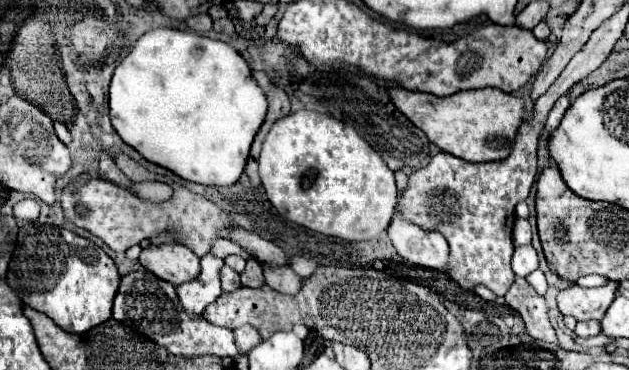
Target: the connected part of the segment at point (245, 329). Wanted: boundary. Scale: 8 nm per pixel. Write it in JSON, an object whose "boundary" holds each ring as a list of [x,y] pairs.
{"boundary":[[[239,326],[239,328],[235,328],[233,330],[235,332],[235,344],[237,344],[237,348],[245,354],[245,352],[249,352],[255,344],[259,344],[261,342],[261,336],[255,332],[255,328],[253,326]]]}

